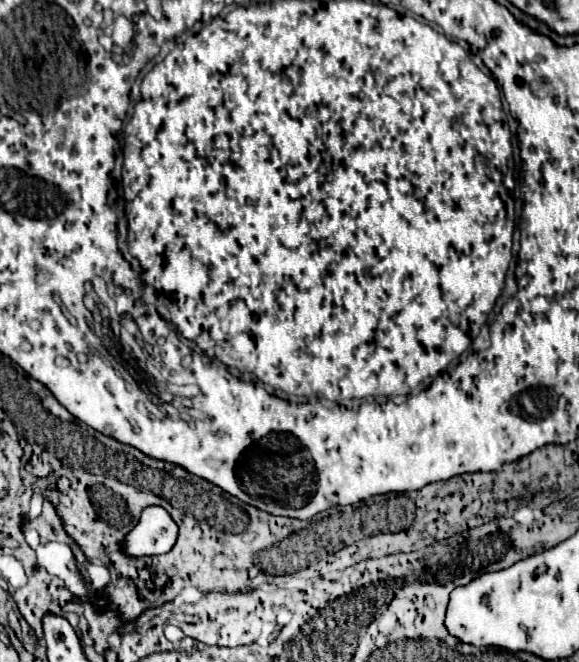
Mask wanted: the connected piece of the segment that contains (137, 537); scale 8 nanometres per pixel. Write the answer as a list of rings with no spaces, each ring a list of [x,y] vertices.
[[[148,506],[142,510],[138,524],[128,534],[132,534],[132,558],[158,556],[174,548],[178,526],[164,508]]]

